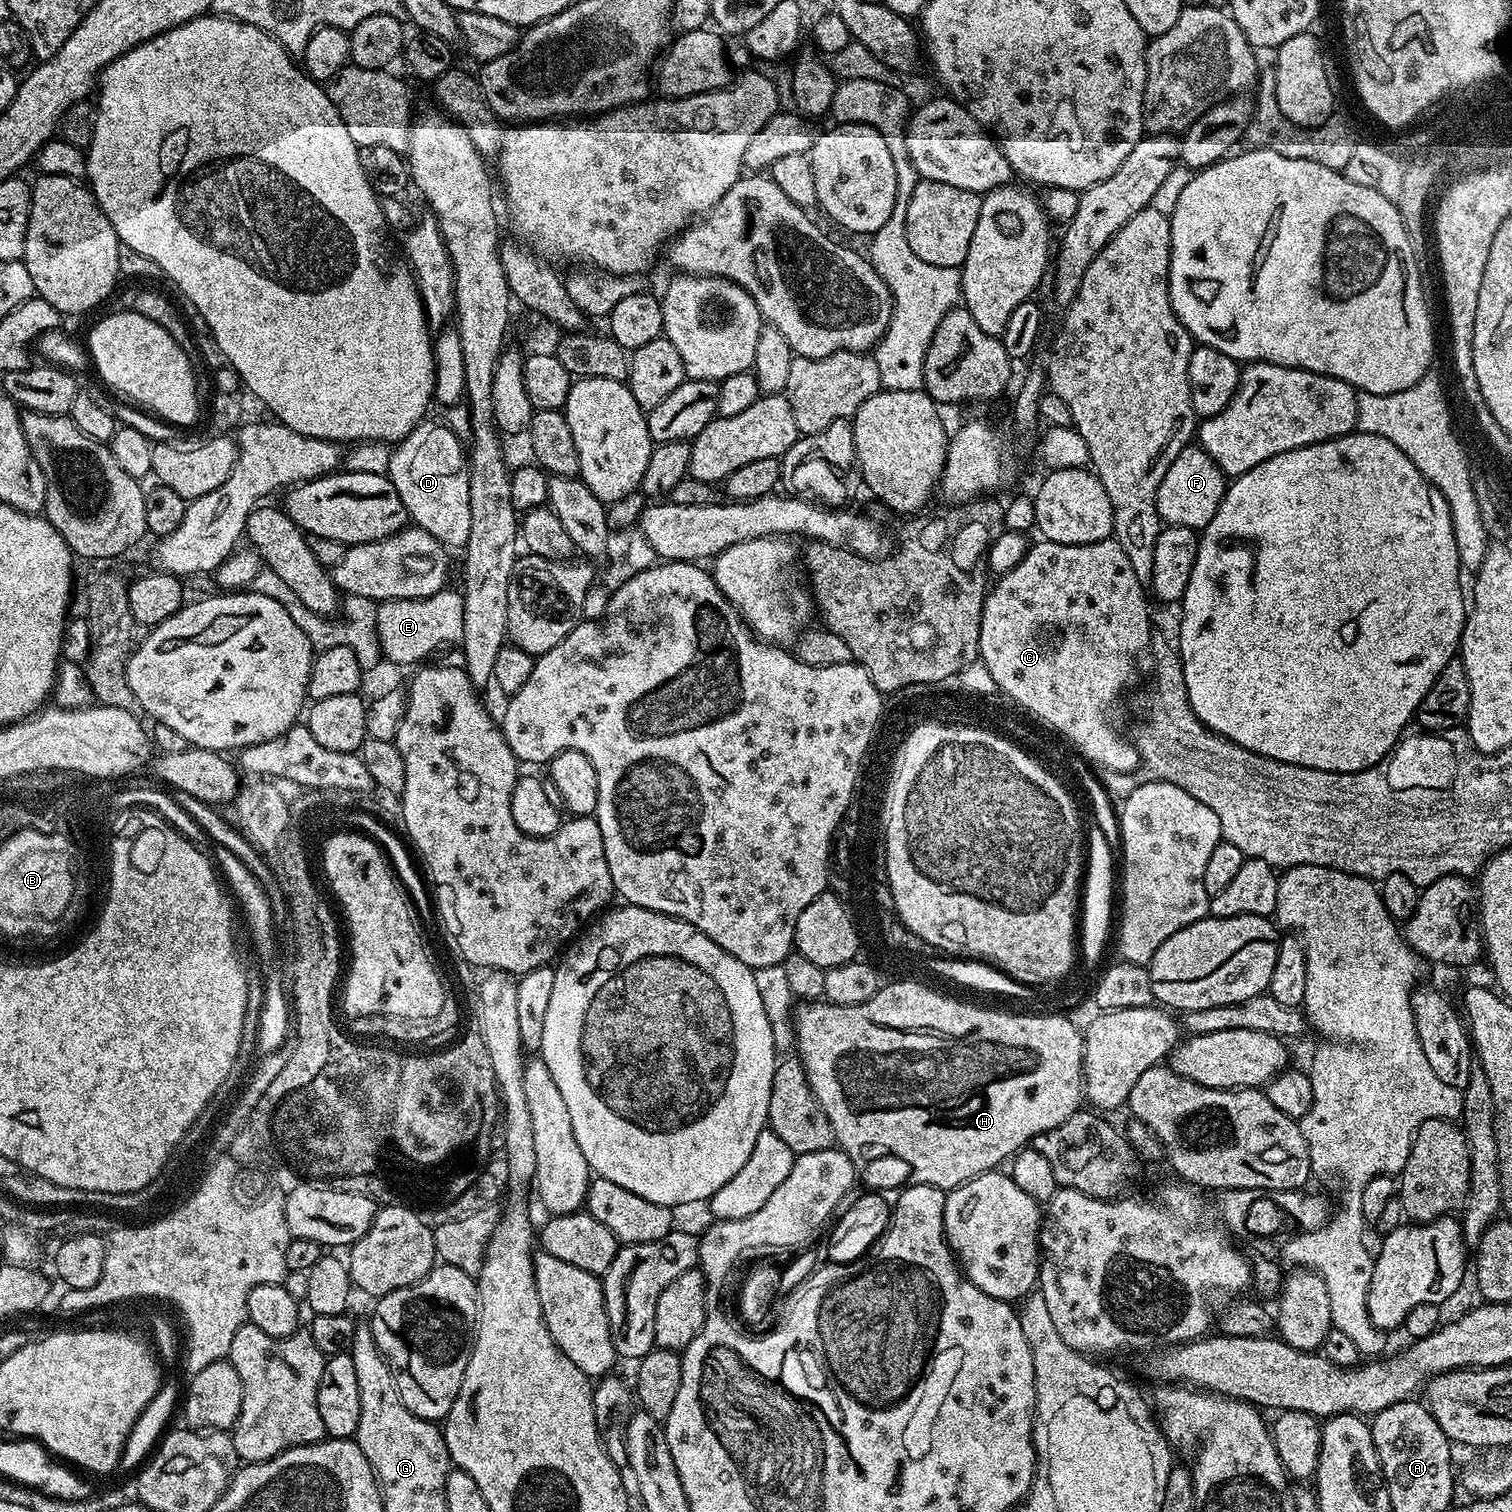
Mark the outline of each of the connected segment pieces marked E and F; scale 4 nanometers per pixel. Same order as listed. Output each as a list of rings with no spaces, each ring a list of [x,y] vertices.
[[[445,590],[417,600],[386,600],[376,612],[376,629],[385,661],[401,666],[419,665],[431,652],[464,639],[464,597],[459,591]]]
[[[1186,446],[1170,462],[1170,470],[1166,470],[1166,478],[1158,486],[1158,514],[1165,525],[1186,526],[1202,530],[1214,518],[1218,506],[1224,497],[1226,477],[1221,468],[1199,446]]]

